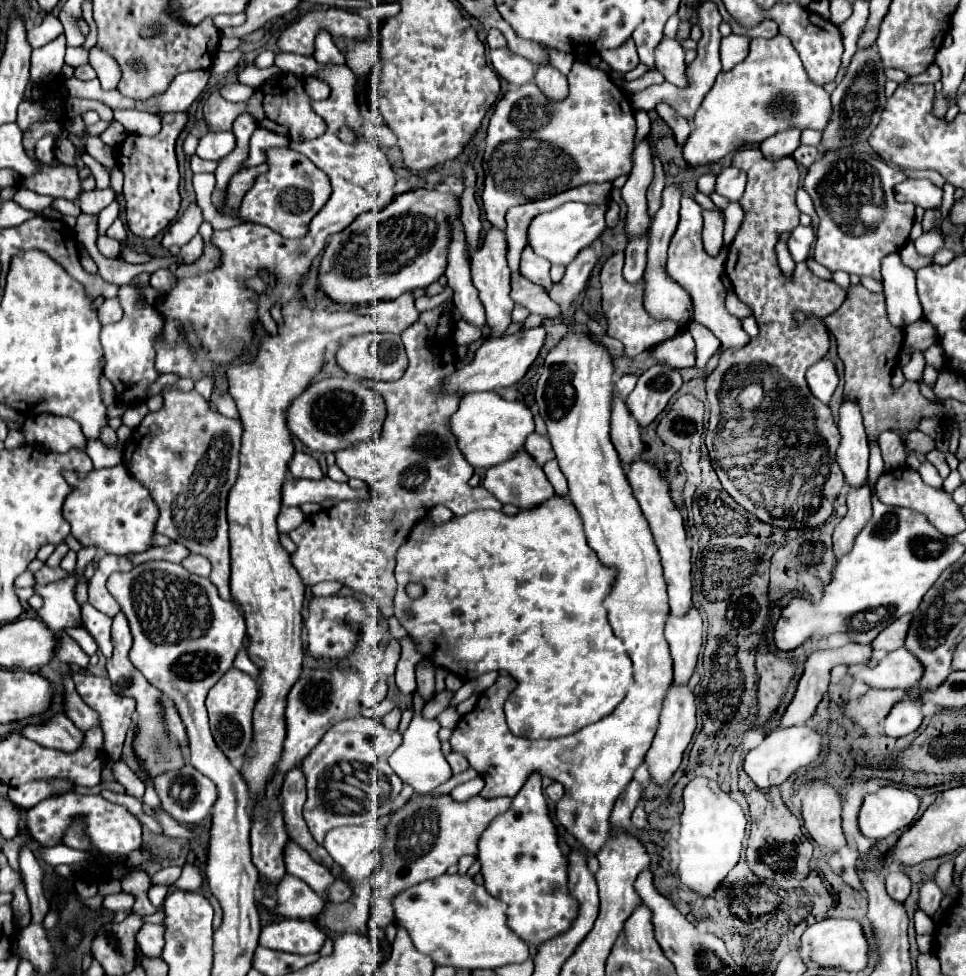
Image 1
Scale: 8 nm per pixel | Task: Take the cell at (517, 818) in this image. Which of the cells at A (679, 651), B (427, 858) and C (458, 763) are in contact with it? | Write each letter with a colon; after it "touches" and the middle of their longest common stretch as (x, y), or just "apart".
A: apart
B: touches (491, 823)
C: apart

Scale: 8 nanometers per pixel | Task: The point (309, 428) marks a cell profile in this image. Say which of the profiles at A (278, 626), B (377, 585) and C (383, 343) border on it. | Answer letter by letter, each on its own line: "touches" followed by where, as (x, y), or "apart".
A: touches (287, 406)
B: touches (382, 421)
C: touches (352, 376)

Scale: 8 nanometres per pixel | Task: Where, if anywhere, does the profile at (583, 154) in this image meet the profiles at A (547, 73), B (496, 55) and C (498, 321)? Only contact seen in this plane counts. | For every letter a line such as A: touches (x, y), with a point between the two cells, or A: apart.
A: touches (547, 98)
B: touches (520, 85)
C: touches (498, 227)

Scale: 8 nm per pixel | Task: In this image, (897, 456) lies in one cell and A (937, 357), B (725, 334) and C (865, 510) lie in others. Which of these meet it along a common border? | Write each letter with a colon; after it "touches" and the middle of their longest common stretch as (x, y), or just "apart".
A: apart
B: apart
C: apart

